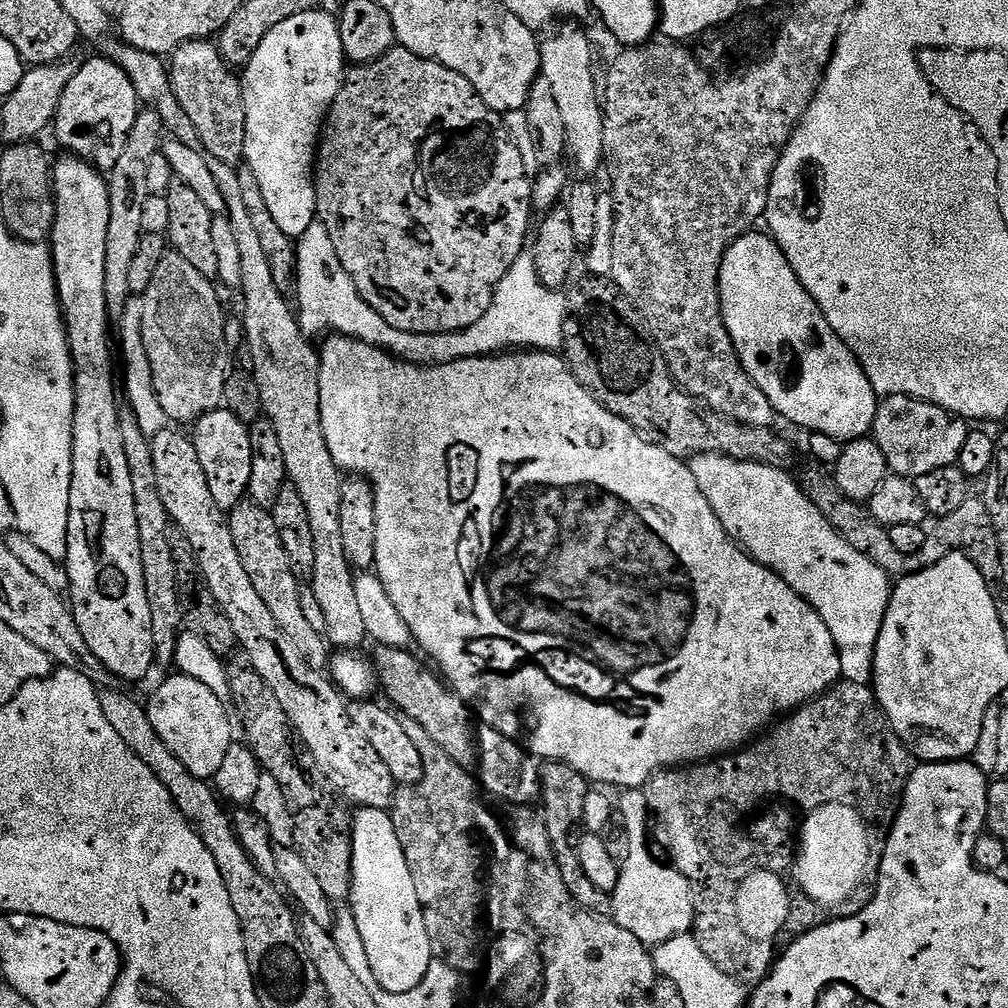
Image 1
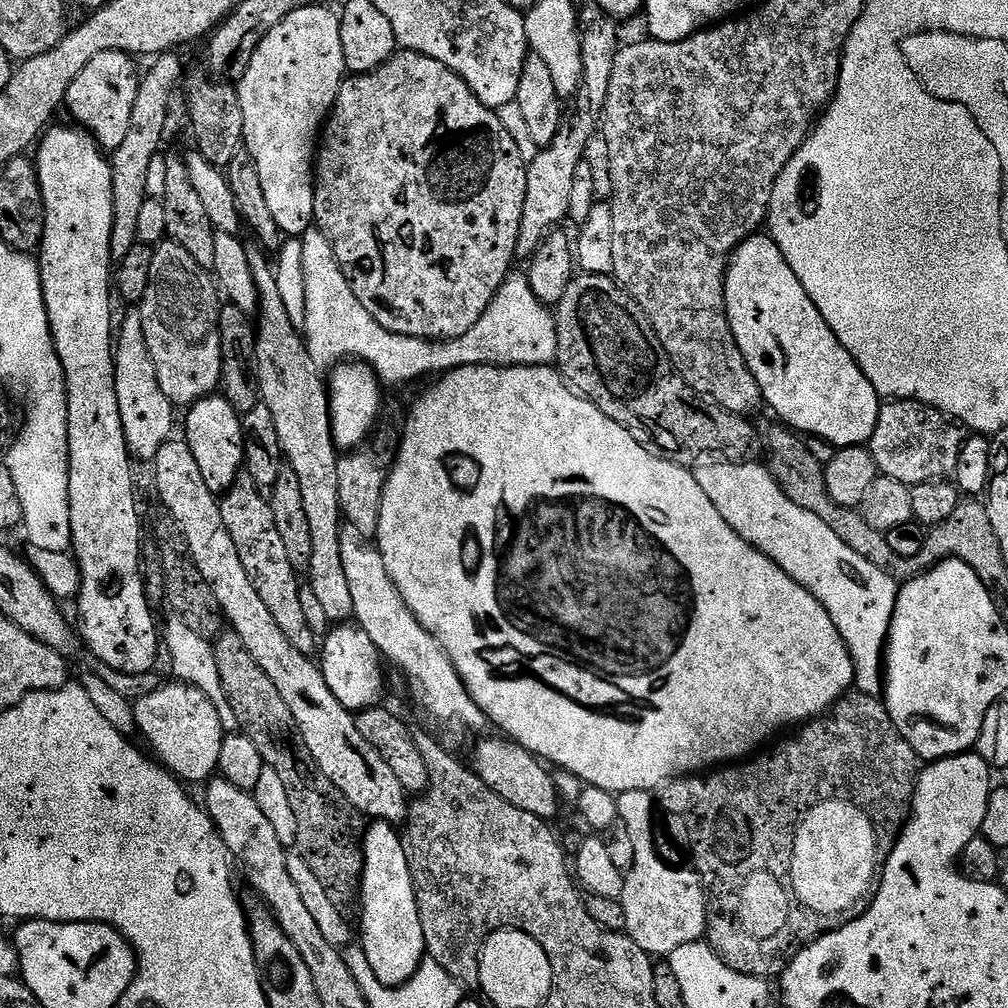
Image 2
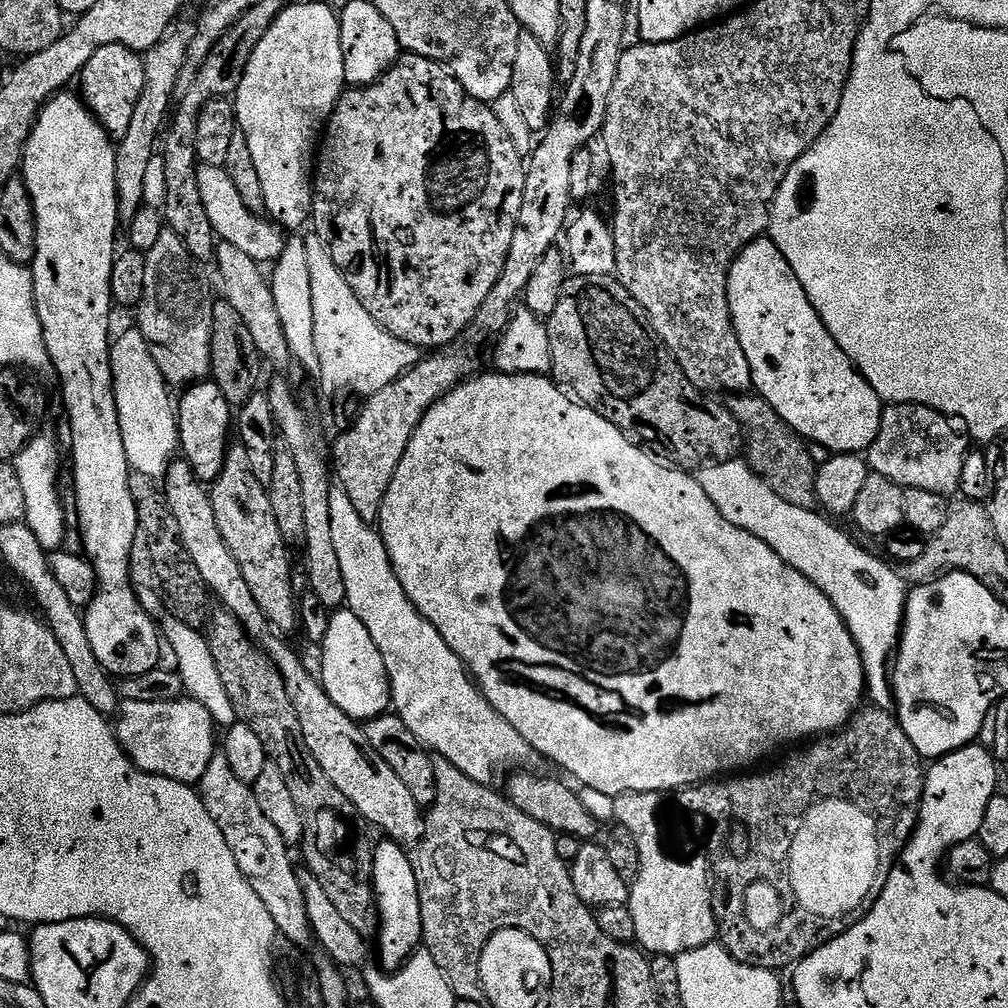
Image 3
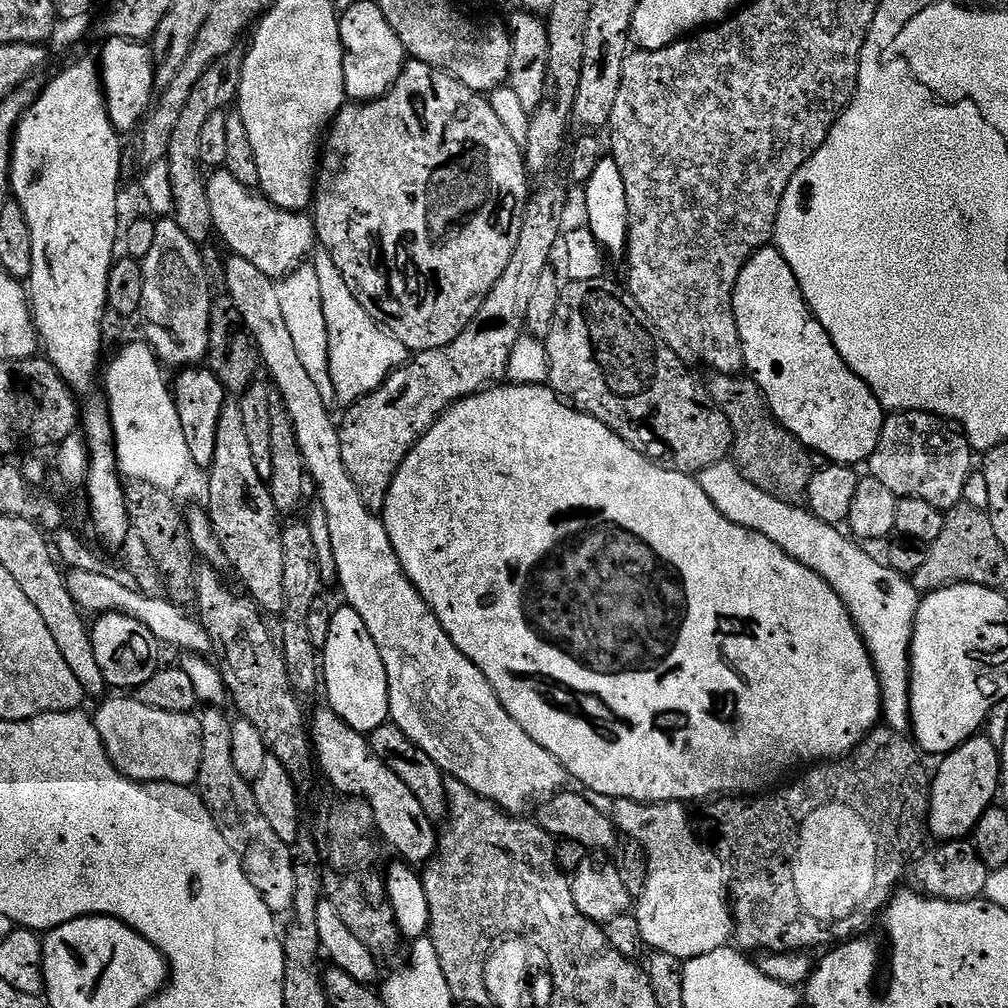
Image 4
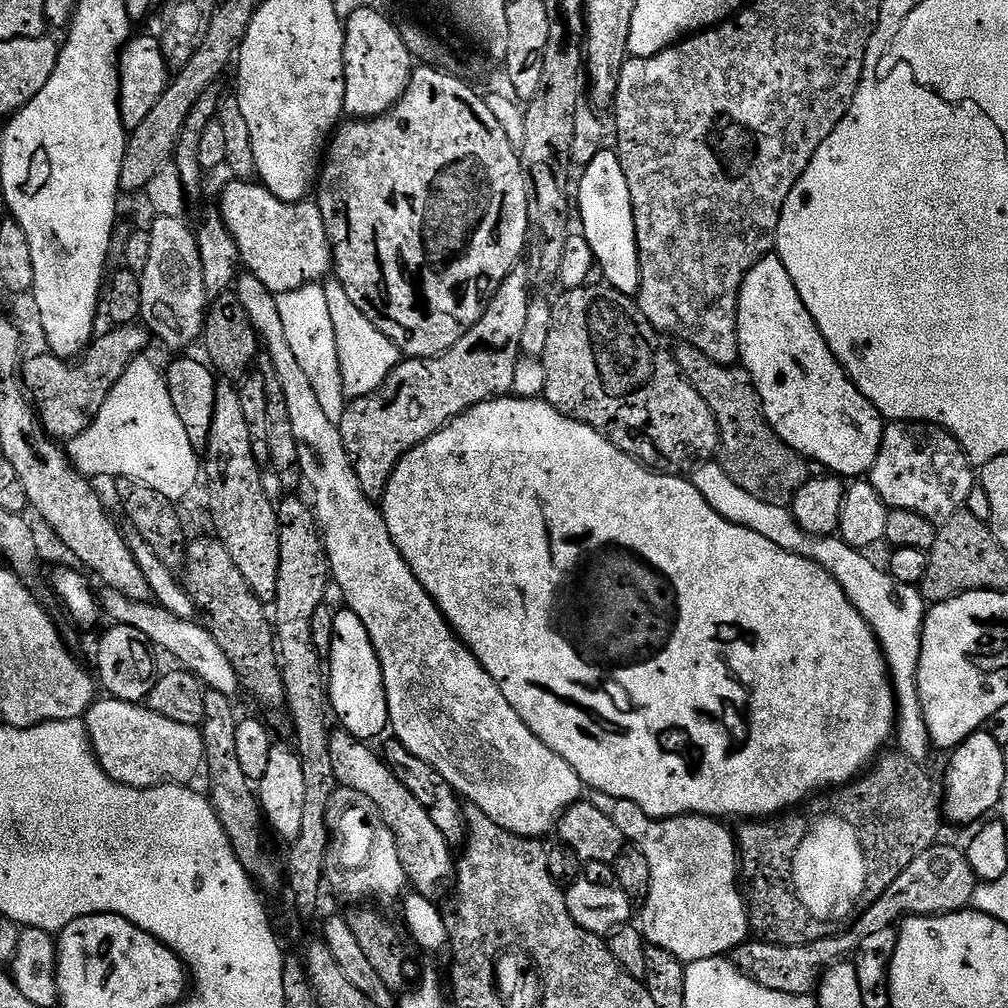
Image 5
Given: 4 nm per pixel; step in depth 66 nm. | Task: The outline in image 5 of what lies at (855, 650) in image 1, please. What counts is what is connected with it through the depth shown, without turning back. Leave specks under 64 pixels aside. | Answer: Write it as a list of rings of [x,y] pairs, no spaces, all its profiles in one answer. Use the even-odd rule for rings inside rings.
[[[701,462],[690,473],[692,485],[710,502],[717,514],[726,518],[732,524],[746,526],[746,530],[754,530],[754,534],[762,534],[762,538],[770,538],[774,546],[782,546],[782,550],[796,552],[813,560],[827,570],[846,590],[846,598],[866,618],[866,622],[874,630],[880,648],[884,651],[884,660],[888,663],[888,675],[892,677],[892,688],[896,692],[896,730],[895,743],[914,762],[924,764],[928,751],[933,751],[934,745],[926,718],[922,710],[922,702],[918,692],[918,662],[922,654],[920,630],[924,627],[926,601],[920,594],[919,587],[898,582],[883,567],[880,568],[859,548],[851,548],[845,540],[831,536],[812,536],[803,532],[798,526],[795,516],[787,507],[770,505],[760,501],[752,494],[746,494],[734,478],[726,474],[716,462]]]

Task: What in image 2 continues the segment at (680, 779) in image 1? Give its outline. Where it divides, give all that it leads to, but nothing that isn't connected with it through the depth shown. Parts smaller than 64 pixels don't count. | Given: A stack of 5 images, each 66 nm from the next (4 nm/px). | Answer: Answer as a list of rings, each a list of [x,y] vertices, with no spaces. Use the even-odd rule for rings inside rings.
[[[846,695],[824,715],[809,720],[792,734],[781,744],[773,743],[765,756],[756,754],[743,762],[717,767],[707,774],[670,780],[658,792],[659,811],[661,808],[668,815],[673,834],[688,847],[694,871],[704,886],[708,902],[707,943],[726,966],[732,964],[735,882],[740,876],[767,875],[775,866],[786,866],[786,870],[796,877],[796,844],[800,844],[800,832],[804,832],[804,824],[808,824],[808,816],[812,816],[816,808],[824,808],[824,804],[848,804],[852,812],[860,812],[864,824],[872,824],[877,830],[899,830],[912,815],[918,757],[910,742],[902,738],[898,726],[894,726],[883,699]]]

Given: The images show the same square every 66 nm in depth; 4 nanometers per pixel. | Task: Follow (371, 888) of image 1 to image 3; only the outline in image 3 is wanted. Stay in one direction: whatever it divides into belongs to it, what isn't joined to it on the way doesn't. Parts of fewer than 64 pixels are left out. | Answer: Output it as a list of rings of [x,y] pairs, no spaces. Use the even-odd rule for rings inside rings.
[[[381,839],[380,845],[375,845],[372,854],[372,887],[376,890],[376,907],[380,910],[380,964],[384,970],[399,970],[412,959],[414,953],[422,944],[422,914],[418,898],[418,882],[414,878],[412,857],[401,845],[393,840]]]

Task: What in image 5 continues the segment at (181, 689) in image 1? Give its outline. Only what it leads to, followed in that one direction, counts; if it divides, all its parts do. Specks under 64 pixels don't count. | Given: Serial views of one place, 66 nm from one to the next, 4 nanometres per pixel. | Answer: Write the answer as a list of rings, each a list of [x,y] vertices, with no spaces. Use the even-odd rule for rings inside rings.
[[[100,698],[83,717],[96,760],[111,780],[131,788],[156,788],[160,784],[192,782],[196,771],[205,767],[204,739],[197,726],[170,722],[162,714],[150,711],[143,703]]]

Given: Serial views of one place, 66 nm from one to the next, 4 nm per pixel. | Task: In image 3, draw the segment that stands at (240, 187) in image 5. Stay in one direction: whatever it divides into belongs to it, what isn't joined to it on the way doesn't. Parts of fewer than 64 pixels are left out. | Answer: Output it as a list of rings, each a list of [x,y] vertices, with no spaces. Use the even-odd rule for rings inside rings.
[[[200,164],[196,173],[198,174],[198,190],[202,190],[202,202],[206,206],[210,226],[214,226],[217,237],[223,243],[242,250],[242,254],[254,258],[254,262],[261,266],[268,266],[279,260],[286,243],[285,229],[271,219],[265,218],[261,213],[252,212],[250,206],[242,202],[234,181],[230,178],[230,174],[226,174],[224,167]]]

